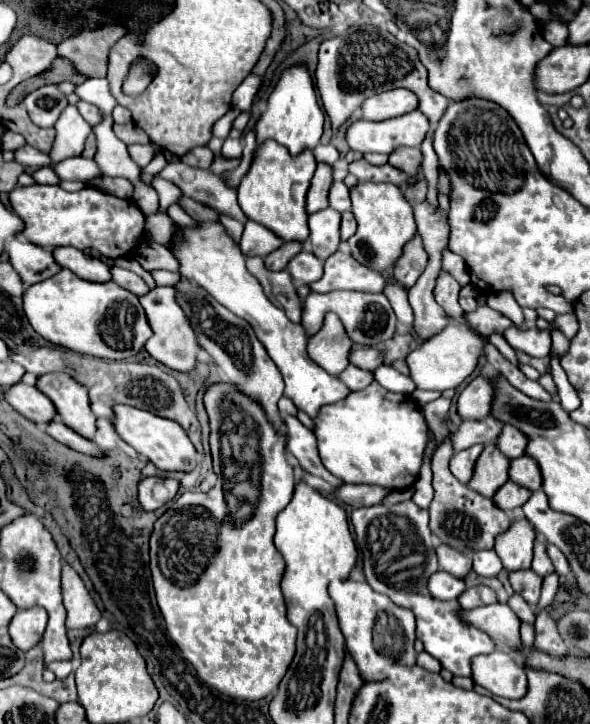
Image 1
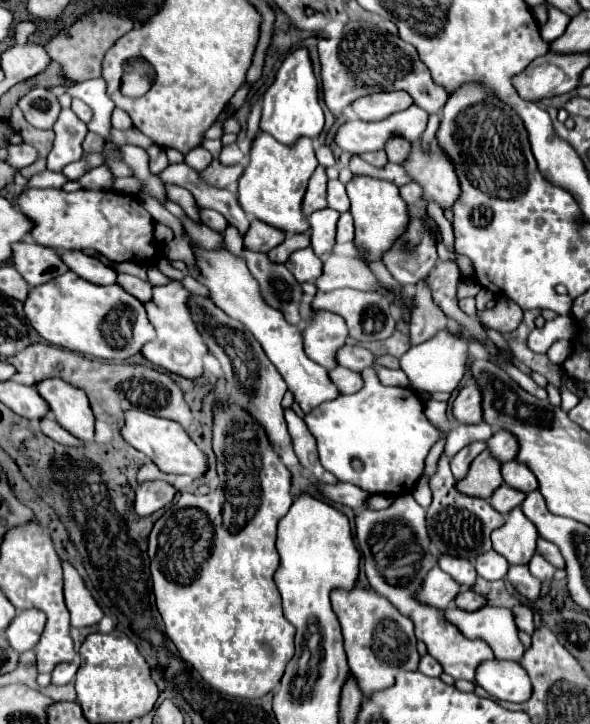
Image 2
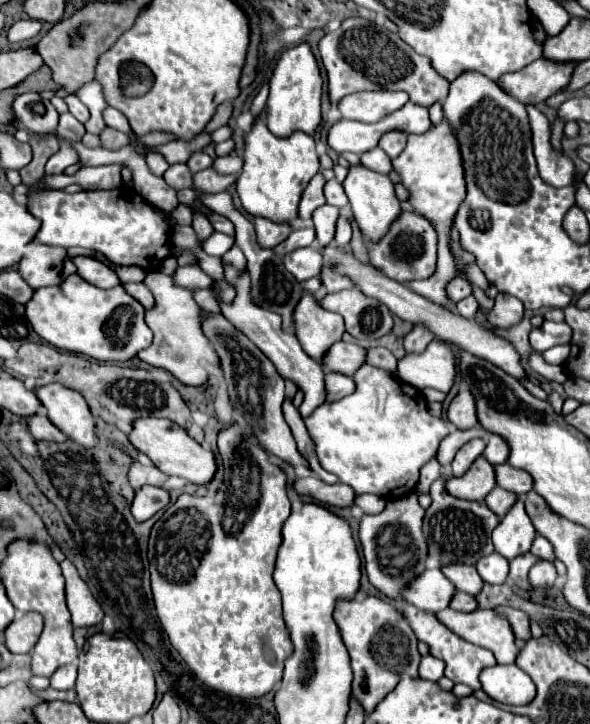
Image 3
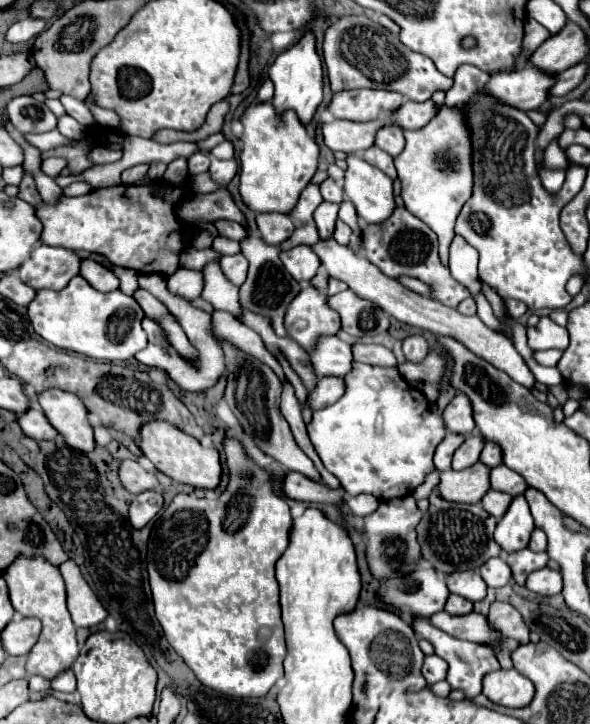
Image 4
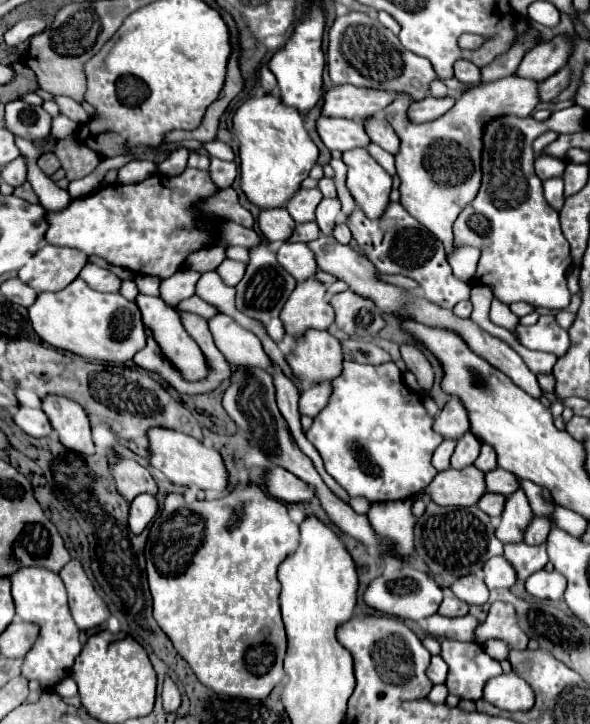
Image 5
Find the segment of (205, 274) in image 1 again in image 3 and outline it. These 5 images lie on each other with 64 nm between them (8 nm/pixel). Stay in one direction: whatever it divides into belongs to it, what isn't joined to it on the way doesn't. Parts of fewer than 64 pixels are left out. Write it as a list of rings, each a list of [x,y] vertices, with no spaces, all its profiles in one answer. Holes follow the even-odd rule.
[[[224,266],[224,274],[226,274],[226,280],[230,284],[236,286],[236,298],[232,304],[220,304],[222,308],[222,314],[234,324],[238,326],[244,334],[248,334],[248,338],[252,342],[256,342],[256,346],[270,358],[270,362],[276,366],[276,370],[292,380],[294,384],[298,384],[304,392],[304,402],[300,406],[300,414],[302,418],[308,418],[310,416],[310,410],[314,410],[316,406],[320,406],[324,402],[324,372],[320,368],[320,364],[316,360],[312,360],[300,346],[300,342],[296,340],[294,334],[290,332],[284,332],[282,330],[282,320],[278,314],[272,314],[270,310],[260,310],[252,300],[250,300],[250,278],[248,274],[240,274],[236,268],[232,266]]]

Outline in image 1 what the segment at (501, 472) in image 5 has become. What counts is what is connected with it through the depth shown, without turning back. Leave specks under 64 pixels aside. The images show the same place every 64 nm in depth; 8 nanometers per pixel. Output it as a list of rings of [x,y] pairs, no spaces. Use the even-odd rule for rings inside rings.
[[[520,456],[520,458],[510,460],[508,476],[512,482],[516,482],[518,486],[524,486],[528,490],[540,490],[540,486],[542,486],[538,464],[530,456]]]

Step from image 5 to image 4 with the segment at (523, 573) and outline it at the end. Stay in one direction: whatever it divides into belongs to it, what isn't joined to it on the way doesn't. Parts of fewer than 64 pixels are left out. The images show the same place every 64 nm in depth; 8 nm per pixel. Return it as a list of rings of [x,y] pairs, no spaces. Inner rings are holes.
[[[524,548],[524,550],[516,550],[512,554],[504,554],[504,560],[512,568],[514,582],[518,586],[524,586],[530,572],[540,570],[540,568],[546,566],[548,554],[546,552],[532,552],[532,550]]]

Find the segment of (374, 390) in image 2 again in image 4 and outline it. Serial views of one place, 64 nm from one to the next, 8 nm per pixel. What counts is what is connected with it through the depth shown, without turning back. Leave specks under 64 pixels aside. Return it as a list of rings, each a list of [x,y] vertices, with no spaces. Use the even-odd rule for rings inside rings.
[[[352,362],[352,370],[344,376],[344,394],[332,406],[318,410],[308,424],[308,436],[322,458],[324,466],[334,474],[342,488],[350,494],[372,494],[378,500],[404,498],[412,494],[430,472],[434,472],[432,456],[436,446],[444,440],[446,430],[438,414],[430,412],[430,402],[426,396],[412,388],[400,374],[398,368],[368,366]]]

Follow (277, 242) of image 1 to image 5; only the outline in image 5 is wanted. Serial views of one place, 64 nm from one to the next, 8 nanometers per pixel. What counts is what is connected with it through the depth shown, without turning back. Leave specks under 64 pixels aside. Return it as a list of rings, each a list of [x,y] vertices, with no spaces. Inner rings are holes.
[[[268,208],[260,212],[258,226],[264,238],[268,238],[270,242],[276,242],[276,240],[288,240],[296,222],[292,220],[286,208]]]

